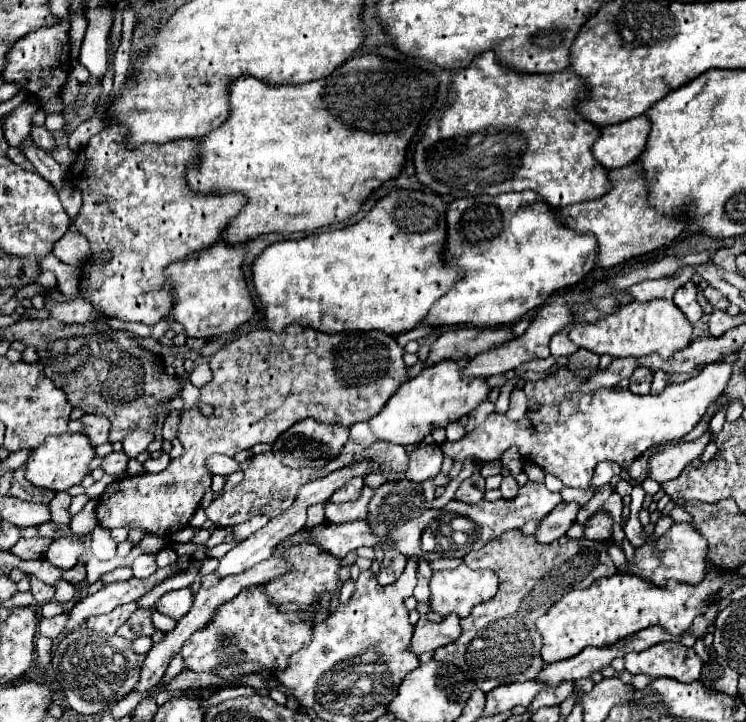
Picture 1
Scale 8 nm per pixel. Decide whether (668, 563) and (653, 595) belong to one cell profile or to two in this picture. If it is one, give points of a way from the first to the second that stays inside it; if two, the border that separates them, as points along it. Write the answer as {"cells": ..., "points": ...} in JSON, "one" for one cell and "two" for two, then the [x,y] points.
{"cells":"two","points":[[633,574],[650,580],[653,584],[660,587],[664,587],[670,579],[689,584]]}

